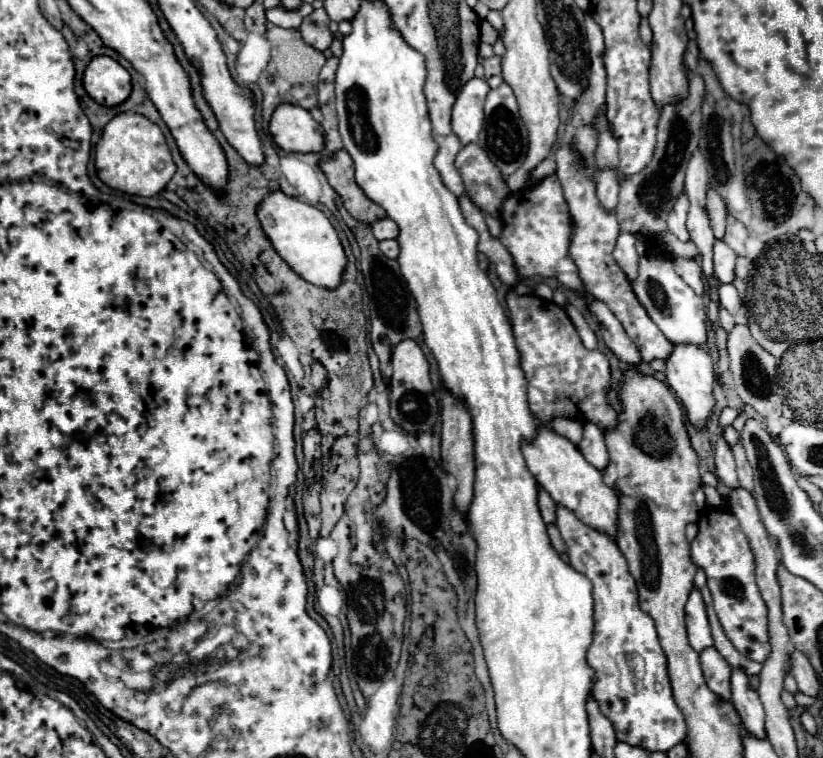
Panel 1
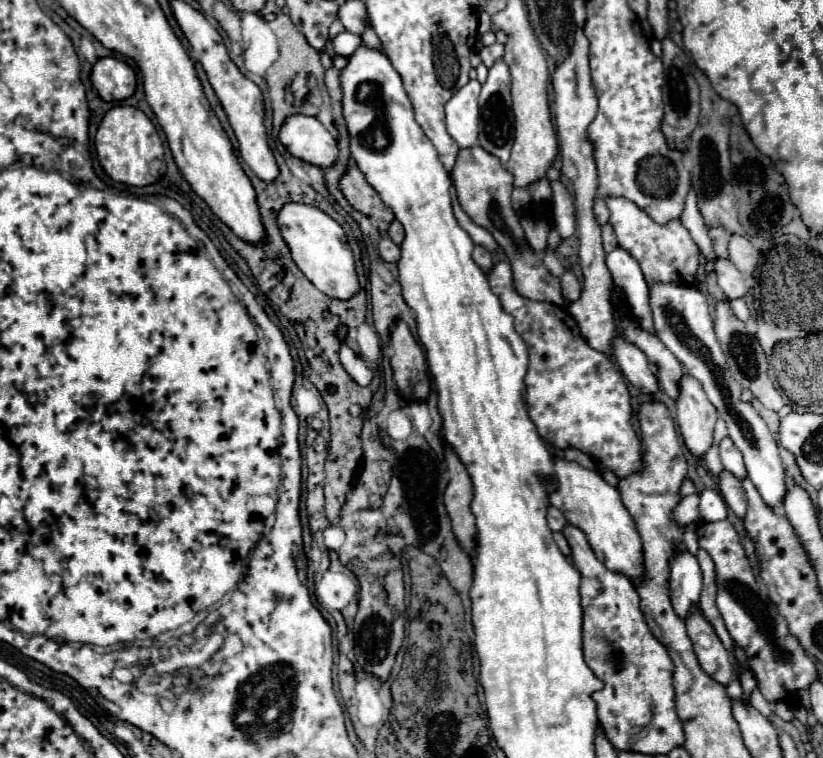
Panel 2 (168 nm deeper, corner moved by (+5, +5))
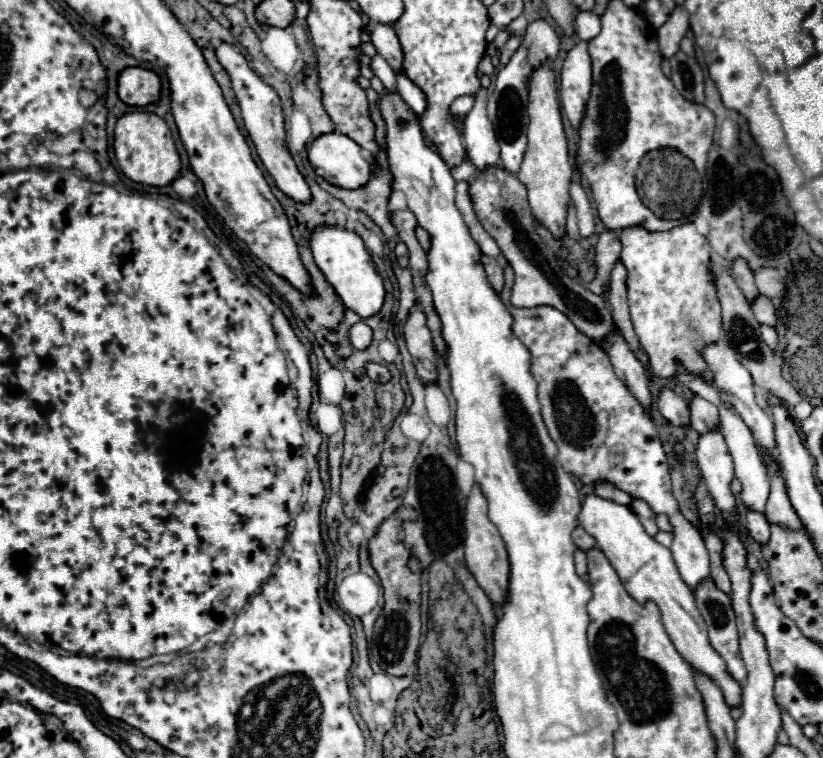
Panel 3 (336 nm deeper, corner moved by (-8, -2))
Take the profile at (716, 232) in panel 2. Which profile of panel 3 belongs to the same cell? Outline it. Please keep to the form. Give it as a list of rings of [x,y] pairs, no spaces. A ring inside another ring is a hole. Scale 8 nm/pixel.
[[[739,258],[739,260],[733,262],[733,266],[731,266],[731,276],[735,278],[737,286],[743,290],[743,294],[745,294],[745,298],[747,298],[749,302],[753,302],[753,300],[759,296],[759,290],[755,288],[753,272],[749,270],[749,266],[747,266],[745,260]]]

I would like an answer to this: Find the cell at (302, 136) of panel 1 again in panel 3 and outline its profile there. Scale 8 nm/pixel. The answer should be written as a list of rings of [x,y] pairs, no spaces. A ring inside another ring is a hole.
[[[339,132],[319,136],[309,150],[309,162],[329,184],[357,190],[371,178],[371,166],[361,156],[359,144]]]

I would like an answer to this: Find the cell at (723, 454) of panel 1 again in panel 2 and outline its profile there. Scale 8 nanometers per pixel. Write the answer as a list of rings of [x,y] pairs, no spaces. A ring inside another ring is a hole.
[[[722,471],[718,475],[718,485],[720,485],[720,495],[724,497],[726,505],[742,519],[746,513],[746,495],[744,495],[742,483],[732,473]]]

